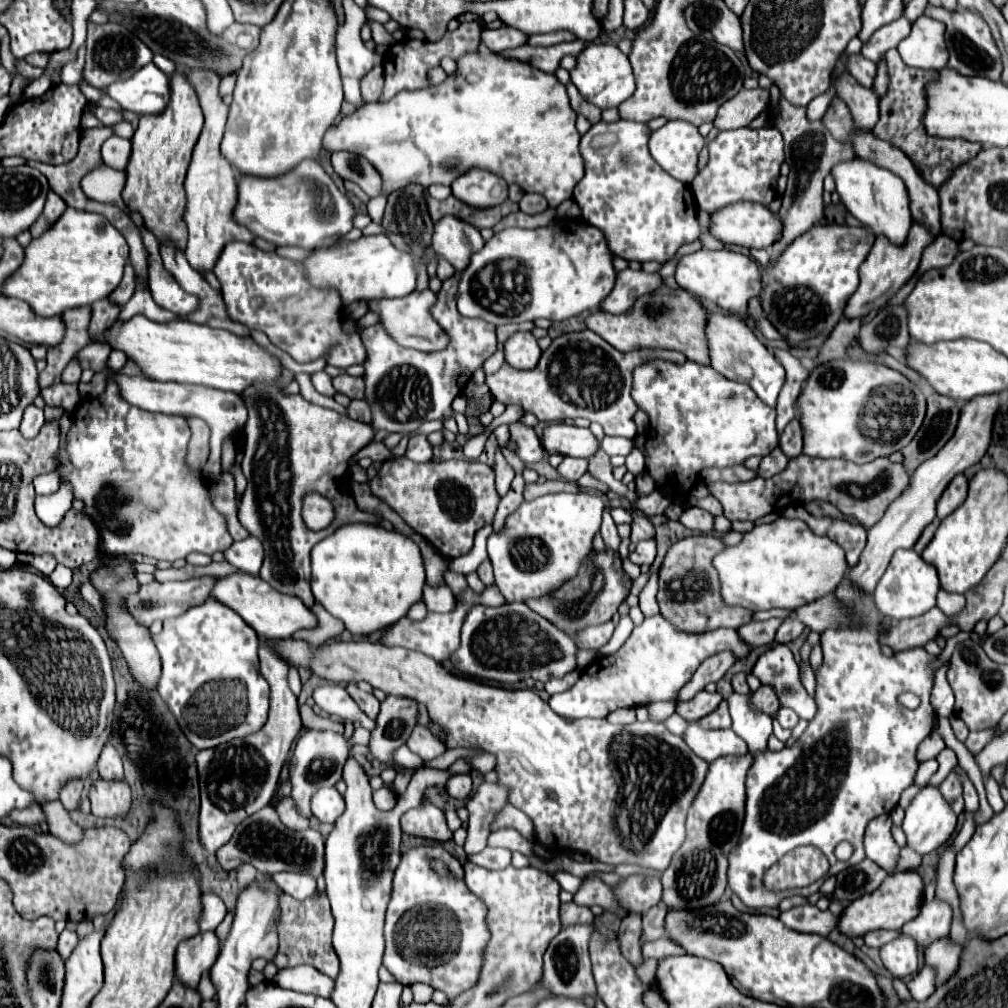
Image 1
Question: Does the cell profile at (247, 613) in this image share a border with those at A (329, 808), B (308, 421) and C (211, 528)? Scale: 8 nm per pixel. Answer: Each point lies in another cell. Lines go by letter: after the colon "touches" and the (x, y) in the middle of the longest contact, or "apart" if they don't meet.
A: apart
B: touches (284, 593)
C: apart

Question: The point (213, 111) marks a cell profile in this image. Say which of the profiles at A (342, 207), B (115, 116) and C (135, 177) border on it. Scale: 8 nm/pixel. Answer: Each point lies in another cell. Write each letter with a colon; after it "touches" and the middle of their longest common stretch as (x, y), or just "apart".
A: touches (236, 212)
B: apart
C: touches (191, 155)

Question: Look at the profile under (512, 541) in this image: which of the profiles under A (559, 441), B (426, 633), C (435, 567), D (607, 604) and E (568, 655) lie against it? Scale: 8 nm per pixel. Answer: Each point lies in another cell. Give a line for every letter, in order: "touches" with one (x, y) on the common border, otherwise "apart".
A: apart
B: touches (500, 592)
C: apart
D: touches (562, 584)
E: touches (514, 601)

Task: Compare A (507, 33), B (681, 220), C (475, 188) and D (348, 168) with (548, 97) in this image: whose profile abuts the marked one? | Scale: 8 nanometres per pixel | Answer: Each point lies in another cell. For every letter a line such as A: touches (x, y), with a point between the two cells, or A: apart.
A: touches (488, 48)
B: touches (583, 164)
C: touches (485, 168)
D: touches (366, 159)

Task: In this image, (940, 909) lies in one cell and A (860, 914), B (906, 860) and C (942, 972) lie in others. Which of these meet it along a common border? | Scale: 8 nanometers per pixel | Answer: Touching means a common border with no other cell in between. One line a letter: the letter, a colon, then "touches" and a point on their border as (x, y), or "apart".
A: touches (912, 919)
B: apart
C: touches (934, 940)

